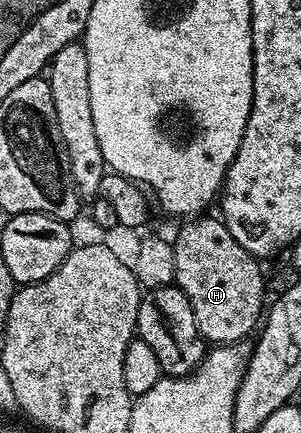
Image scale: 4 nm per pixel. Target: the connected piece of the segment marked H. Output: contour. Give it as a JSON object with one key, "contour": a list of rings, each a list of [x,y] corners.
{"contour":[[[196,216],[188,222],[180,231],[177,232],[176,238],[172,242],[172,251],[174,252],[174,272],[176,273],[175,285],[184,293],[186,300],[190,300],[190,308],[194,308],[194,324],[198,324],[198,332],[205,343],[215,344],[218,346],[230,346],[233,344],[243,343],[243,338],[248,333],[255,331],[261,325],[262,315],[266,310],[266,298],[264,302],[264,274],[260,271],[261,263],[250,252],[246,252],[246,248],[242,248],[242,244],[238,244],[238,240],[234,240],[234,236],[230,236],[230,228],[226,228],[226,224],[219,217],[208,218],[209,216]]]}

